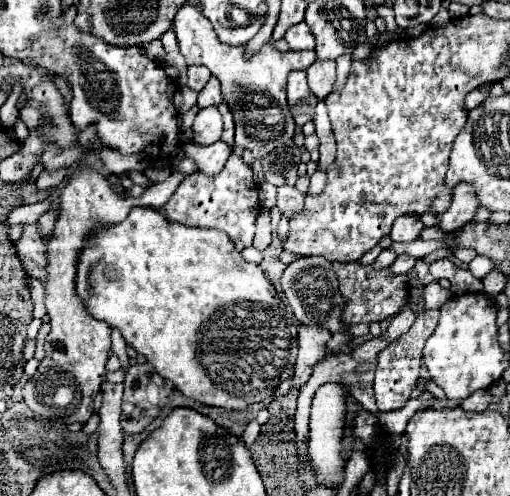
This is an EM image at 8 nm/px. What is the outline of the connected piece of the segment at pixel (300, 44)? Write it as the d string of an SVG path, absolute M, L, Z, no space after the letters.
M306 22L296 24L294 28L290 28L290 32L286 32L284 40L288 42L290 50L296 50L296 52L300 52L300 50L314 50L314 46L316 46L316 38L310 32Z

